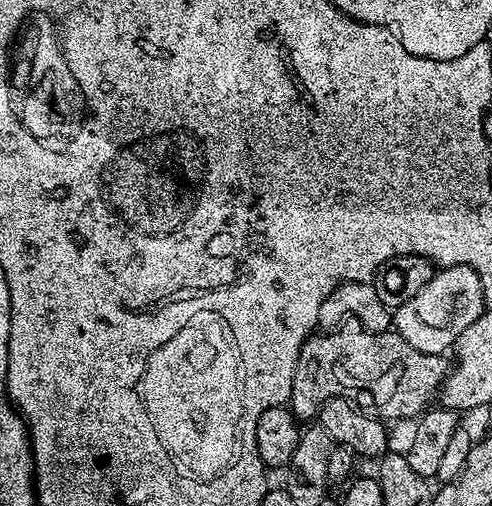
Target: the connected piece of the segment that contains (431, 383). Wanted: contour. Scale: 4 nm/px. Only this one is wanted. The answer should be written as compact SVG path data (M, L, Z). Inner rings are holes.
M346 320L340 326L324 332L314 332L305 339L299 352L299 360L295 364L295 376L291 380L291 396L287 405L297 419L313 420L320 415L321 406L327 399L348 398L362 410L382 420L413 420L430 409L432 402L429 401L438 397L441 384L451 369L450 363L445 363L445 360L440 354L428 354L419 352L419 348L411 348L411 344L407 344L407 340L403 340L403 336L399 336L392 329L376 334L356 320Z

